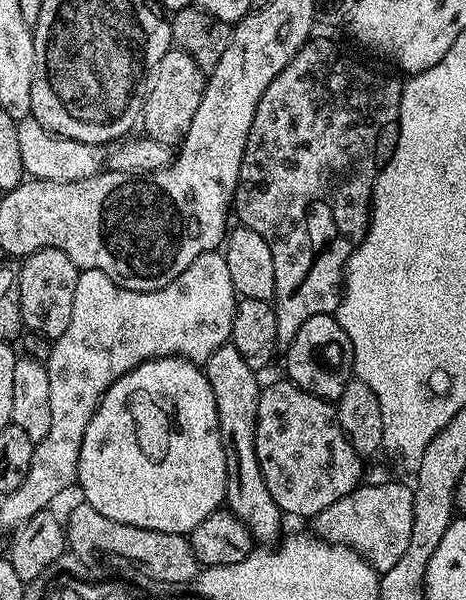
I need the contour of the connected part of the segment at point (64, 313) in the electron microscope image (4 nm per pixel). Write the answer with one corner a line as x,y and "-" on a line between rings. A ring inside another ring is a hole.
39,249
19,262
18,291
24,329
55,339
70,323
70,307
74,307
74,287
78,287
81,270
69,257
57,249

